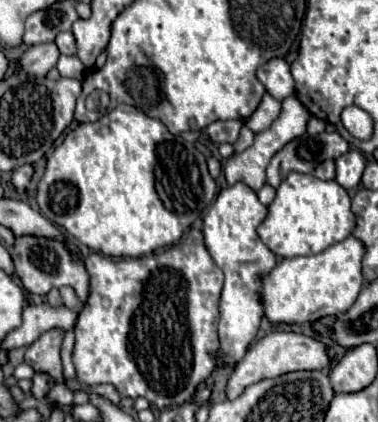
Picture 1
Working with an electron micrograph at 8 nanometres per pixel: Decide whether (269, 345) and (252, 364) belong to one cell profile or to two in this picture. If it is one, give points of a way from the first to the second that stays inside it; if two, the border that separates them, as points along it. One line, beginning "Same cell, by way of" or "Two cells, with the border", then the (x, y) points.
Same cell, by way of (260, 354)

